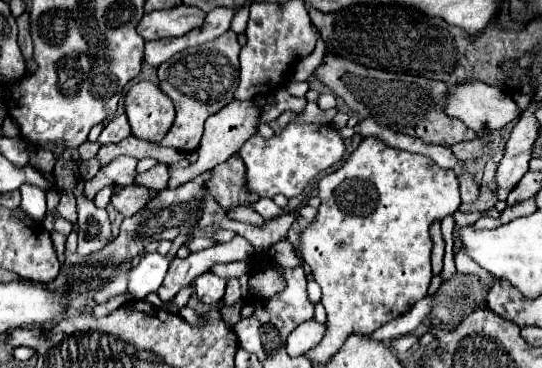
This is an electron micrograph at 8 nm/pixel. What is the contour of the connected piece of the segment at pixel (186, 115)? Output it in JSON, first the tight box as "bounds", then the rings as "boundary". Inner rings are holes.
{"bounds":[158,29,240,153],"boundary":[[[230,29],[210,43],[176,53],[158,67],[160,89],[172,99],[176,107],[176,121],[168,131],[168,135],[164,137],[162,145],[174,147],[182,153],[192,153],[200,145],[204,133],[204,121],[234,99],[234,91],[240,83],[238,53],[240,45],[236,33]]]}

